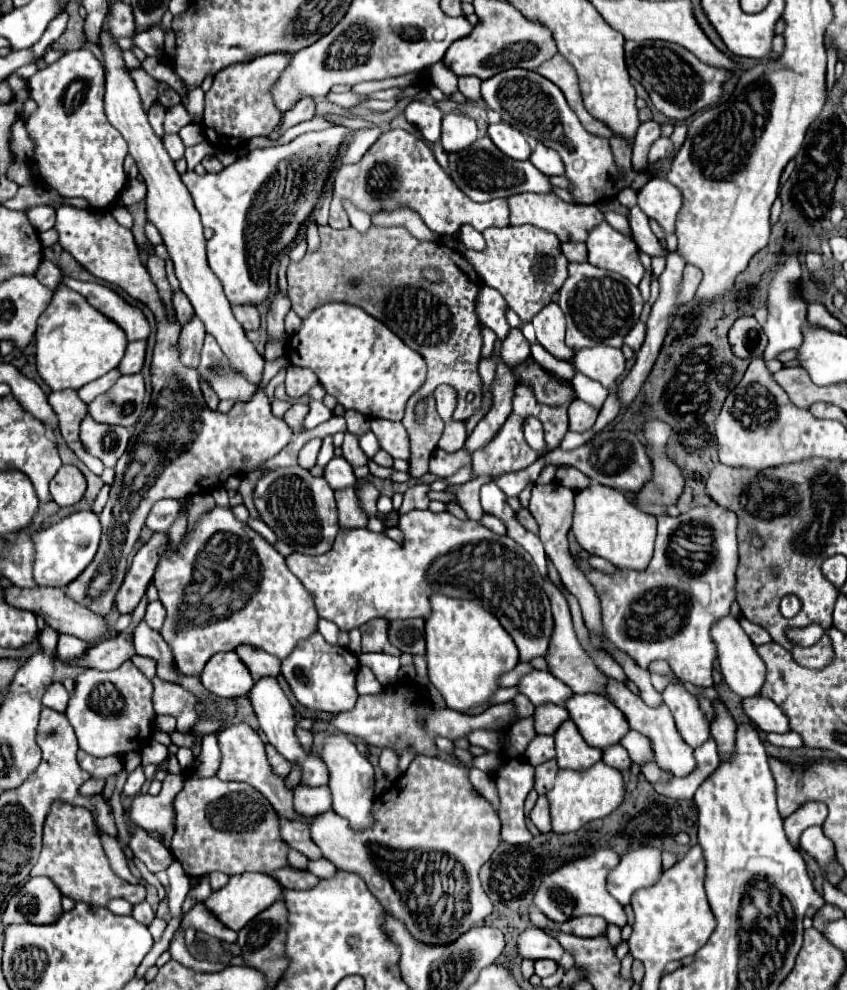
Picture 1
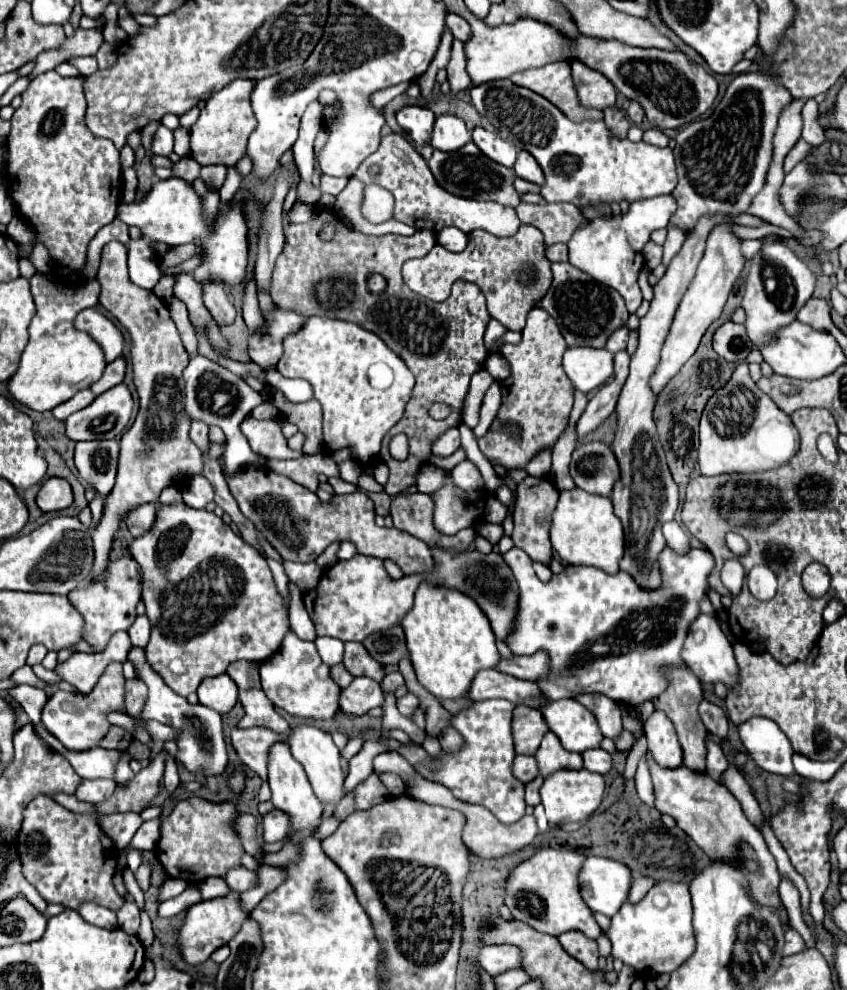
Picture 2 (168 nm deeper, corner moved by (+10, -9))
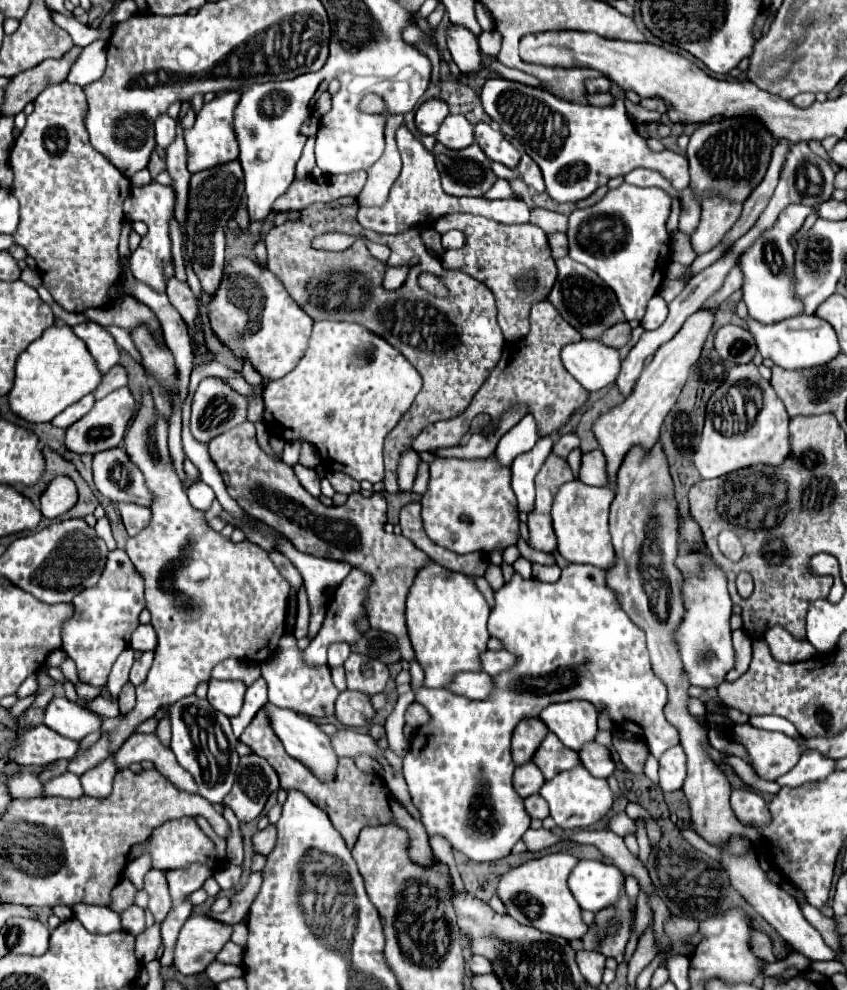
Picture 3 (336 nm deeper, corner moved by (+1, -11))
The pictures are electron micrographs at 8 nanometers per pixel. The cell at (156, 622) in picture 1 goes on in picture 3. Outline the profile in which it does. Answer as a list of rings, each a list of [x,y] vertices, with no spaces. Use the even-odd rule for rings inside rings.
[[[150,624],[146,626],[138,626],[132,634],[130,640],[130,648],[138,650],[138,652],[146,652],[146,650],[154,650],[156,648],[156,632]]]

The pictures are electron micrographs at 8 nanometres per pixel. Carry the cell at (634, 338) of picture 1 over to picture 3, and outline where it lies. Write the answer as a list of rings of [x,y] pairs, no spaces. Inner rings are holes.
[[[618,322],[618,324],[614,324],[614,328],[608,328],[600,336],[600,342],[606,346],[612,346],[612,348],[622,348],[630,340],[630,332],[632,332],[632,328],[628,322]]]

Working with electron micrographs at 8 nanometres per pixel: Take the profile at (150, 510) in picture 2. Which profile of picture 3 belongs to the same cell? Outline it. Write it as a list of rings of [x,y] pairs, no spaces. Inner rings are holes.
[[[120,502],[118,504],[120,508],[120,516],[122,516],[122,522],[126,526],[126,532],[128,536],[136,536],[142,528],[146,528],[146,524],[150,522],[150,510],[146,510],[144,506],[138,506],[138,504],[126,504],[126,502]]]

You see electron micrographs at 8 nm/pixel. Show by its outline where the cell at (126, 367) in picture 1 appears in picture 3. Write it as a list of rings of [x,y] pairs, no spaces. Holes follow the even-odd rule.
[[[122,366],[110,368],[110,372],[106,372],[106,374],[102,376],[102,382],[100,382],[98,388],[94,390],[96,400],[98,400],[98,398],[104,398],[106,394],[110,394],[110,392],[122,388],[122,386],[126,386],[126,382],[128,382],[128,376],[126,376],[126,370],[124,370]]]

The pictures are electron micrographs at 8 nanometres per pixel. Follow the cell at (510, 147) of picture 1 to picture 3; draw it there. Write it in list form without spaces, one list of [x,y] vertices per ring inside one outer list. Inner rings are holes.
[[[478,122],[474,126],[474,138],[478,146],[484,150],[484,154],[494,160],[502,162],[508,168],[516,168],[520,160],[520,152],[502,136],[502,132],[496,132],[486,122]]]

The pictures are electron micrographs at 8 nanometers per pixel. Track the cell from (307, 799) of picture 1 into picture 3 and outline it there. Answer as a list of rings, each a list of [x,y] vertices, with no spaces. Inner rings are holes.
[[[266,826],[264,830],[256,832],[252,838],[254,852],[262,854],[262,856],[268,856],[274,850],[274,844],[276,844],[276,828],[274,826]]]

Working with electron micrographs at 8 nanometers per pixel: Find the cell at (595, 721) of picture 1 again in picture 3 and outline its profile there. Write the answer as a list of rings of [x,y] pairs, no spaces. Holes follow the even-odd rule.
[[[580,700],[550,704],[540,712],[538,718],[542,718],[548,730],[554,732],[558,740],[572,750],[578,750],[582,744],[592,742],[598,732],[596,708]]]

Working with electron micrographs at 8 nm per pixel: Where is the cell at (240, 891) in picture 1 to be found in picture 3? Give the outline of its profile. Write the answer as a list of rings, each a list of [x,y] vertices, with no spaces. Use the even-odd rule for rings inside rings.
[[[192,914],[180,928],[174,946],[174,966],[180,974],[198,974],[216,958],[230,940],[232,926],[216,922],[202,914]]]

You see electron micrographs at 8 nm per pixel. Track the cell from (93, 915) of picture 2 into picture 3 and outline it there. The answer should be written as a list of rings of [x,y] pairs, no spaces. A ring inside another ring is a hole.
[[[74,904],[72,906],[74,918],[88,928],[88,932],[108,934],[120,930],[120,918],[106,906],[92,906],[92,904]]]

